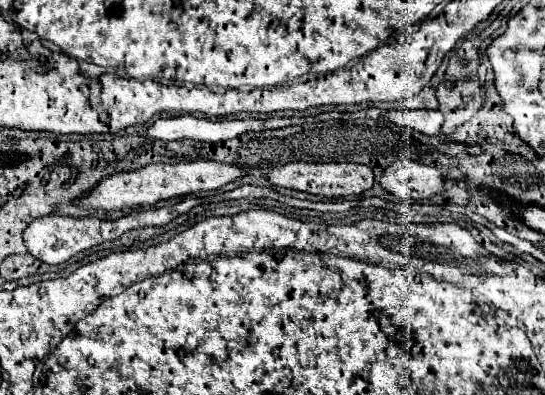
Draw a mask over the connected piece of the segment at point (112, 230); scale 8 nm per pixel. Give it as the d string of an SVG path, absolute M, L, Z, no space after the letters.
M130 213L124 215L120 219L108 221L108 219L100 219L100 217L64 217L64 215L46 215L46 217L38 217L34 219L26 229L24 229L24 245L28 249L28 253L32 253L36 259L48 263L48 265L60 265L64 261L68 261L72 255L86 251L94 245L100 245L104 241L116 239L122 233L138 227L138 213Z

